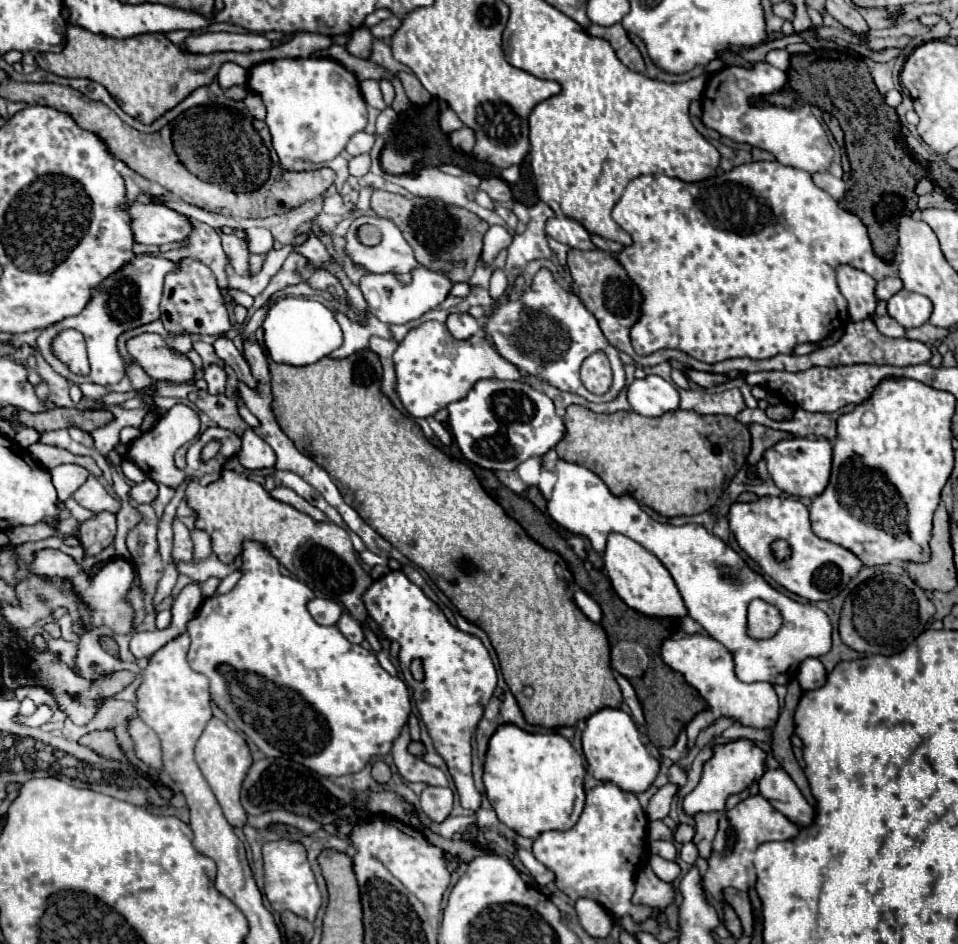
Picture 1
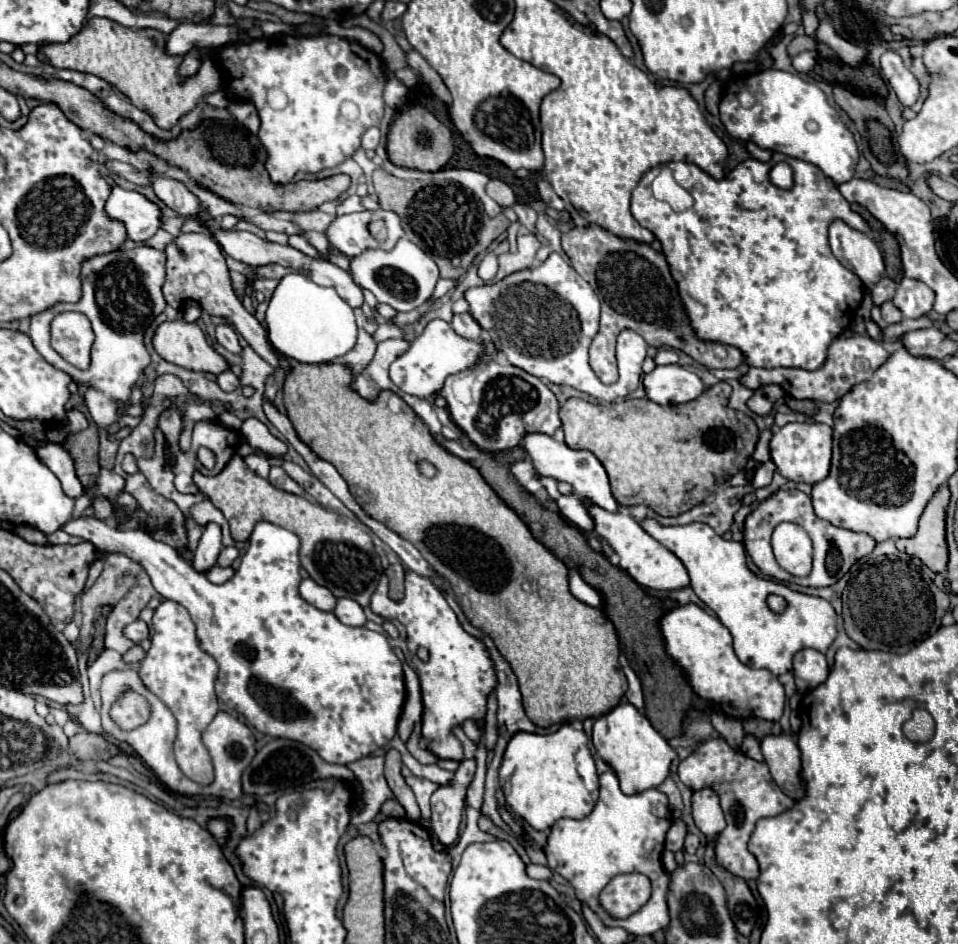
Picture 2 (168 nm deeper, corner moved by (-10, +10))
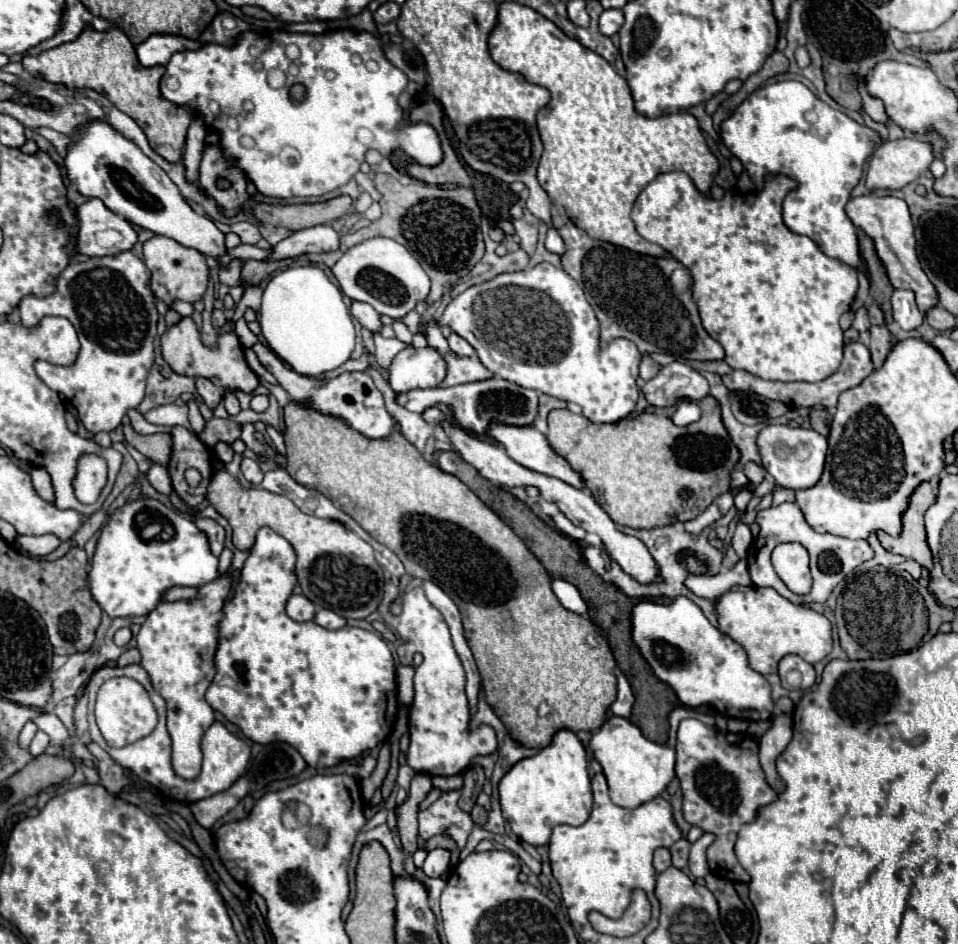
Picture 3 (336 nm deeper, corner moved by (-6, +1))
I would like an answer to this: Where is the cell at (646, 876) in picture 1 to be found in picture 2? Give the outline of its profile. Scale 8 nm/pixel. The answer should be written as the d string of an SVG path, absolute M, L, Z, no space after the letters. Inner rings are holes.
M620 874L612 878L612 882L602 890L600 904L616 918L626 918L640 910L650 896L650 880L648 878L626 878Z

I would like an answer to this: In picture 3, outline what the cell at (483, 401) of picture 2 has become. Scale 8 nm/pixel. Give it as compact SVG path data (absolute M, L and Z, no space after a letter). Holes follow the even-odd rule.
M500 377L466 383L466 385L456 385L456 387L448 387L448 389L436 387L436 389L406 391L406 395L396 395L398 405L402 405L408 411L416 411L416 413L422 413L424 409L428 409L440 401L450 405L454 411L456 423L474 435L484 435L486 427L490 425L492 419L498 419L500 423L510 423L510 425L532 425L536 411L538 411L538 393L534 389L518 387L516 383L510 383Z

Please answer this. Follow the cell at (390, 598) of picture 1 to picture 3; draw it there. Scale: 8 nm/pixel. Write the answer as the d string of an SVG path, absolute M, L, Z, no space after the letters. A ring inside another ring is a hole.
M388 583L384 599L378 607L380 615L388 625L392 625L402 639L402 647L398 647L398 659L402 665L412 665L412 655L422 653L424 663L414 667L414 689L416 697L410 705L410 747L406 751L406 763L416 773L426 775L460 775L478 755L490 755L496 751L496 735L488 725L478 725L470 729L470 707L464 693L466 675L460 663L458 653L454 651L450 629L442 617L442 613L426 599L422 587L414 587L412 591L402 595L402 613L396 617L390 613L390 605L400 597L398 589Z

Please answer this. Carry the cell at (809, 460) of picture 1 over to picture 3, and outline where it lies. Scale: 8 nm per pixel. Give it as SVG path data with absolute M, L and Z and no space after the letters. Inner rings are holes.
M768 425L758 433L756 439L762 467L776 479L780 487L786 489L808 489L814 487L822 475L824 459L826 459L826 437L816 433L814 429L788 427L788 425Z

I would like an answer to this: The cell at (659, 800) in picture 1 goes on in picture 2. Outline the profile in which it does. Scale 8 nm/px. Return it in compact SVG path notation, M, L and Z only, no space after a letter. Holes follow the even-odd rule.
M718 738L702 742L694 754L682 760L678 766L678 776L692 790L712 786L720 796L720 804L726 814L726 830L718 836L716 842L718 864L744 880L758 878L758 862L754 854L750 854L748 850L750 834L754 832L754 826L760 818L772 818L792 808L792 800L774 786L768 766L744 754L734 754L732 748L726 744L726 740Z

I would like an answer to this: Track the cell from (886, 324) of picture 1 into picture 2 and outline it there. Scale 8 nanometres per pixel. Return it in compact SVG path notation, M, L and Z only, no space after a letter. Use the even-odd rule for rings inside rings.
M884 302L880 308L882 308L882 320L886 324L898 324L902 320L902 312L892 302Z

